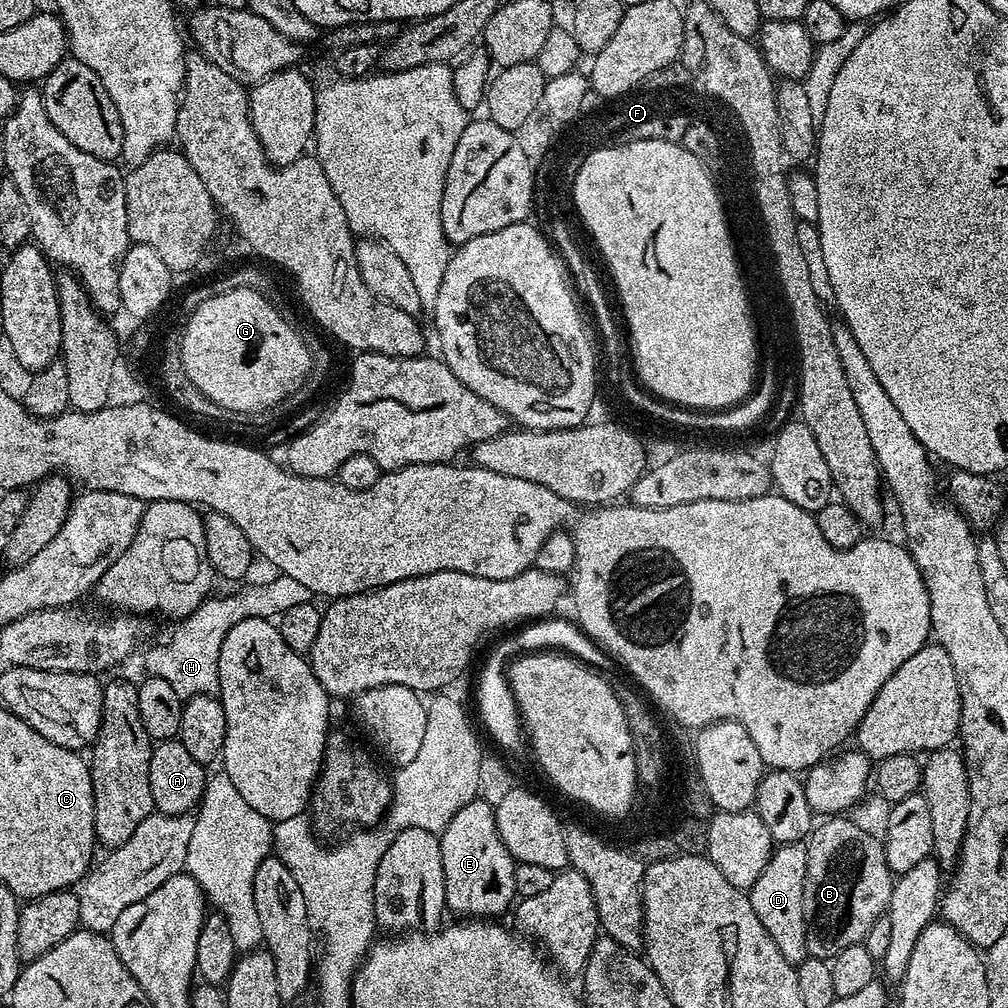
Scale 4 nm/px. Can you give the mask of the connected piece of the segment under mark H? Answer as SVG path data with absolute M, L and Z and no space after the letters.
M275 575L264 584L250 584L232 594L209 597L198 610L182 620L174 634L164 643L150 649L145 658L145 671L152 676L165 679L183 702L190 697L215 695L220 688L218 682L218 660L221 658L222 642L234 625L250 617L278 618L293 606L307 604L313 592L302 582L289 575Z

